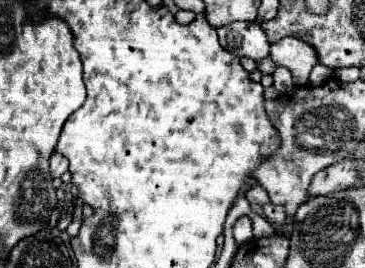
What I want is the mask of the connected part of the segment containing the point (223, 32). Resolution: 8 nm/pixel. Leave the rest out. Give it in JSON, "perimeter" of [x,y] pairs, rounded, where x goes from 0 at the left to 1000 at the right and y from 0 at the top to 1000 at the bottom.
{"perimeter":[[[638,82],[627,97],[595,104],[600,157],[605,172],[644,201],[649,216],[677,209],[699,231],[721,224],[737,209],[737,157],[710,90],[682,90],[682,82]]]}

